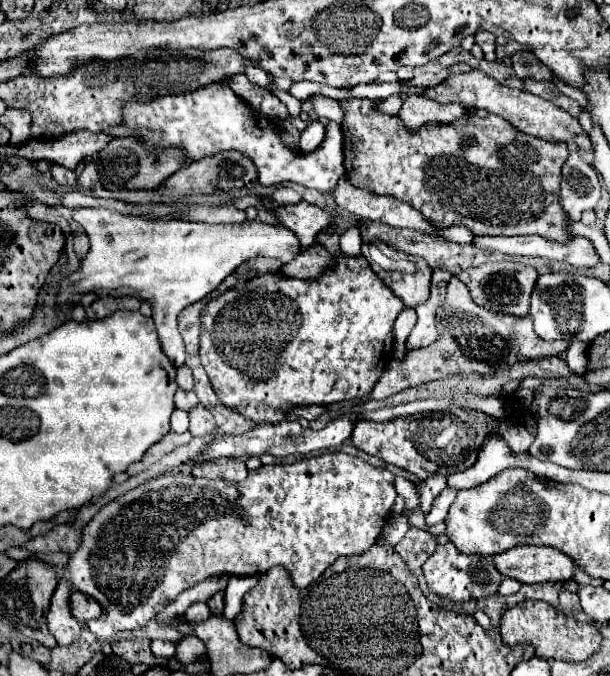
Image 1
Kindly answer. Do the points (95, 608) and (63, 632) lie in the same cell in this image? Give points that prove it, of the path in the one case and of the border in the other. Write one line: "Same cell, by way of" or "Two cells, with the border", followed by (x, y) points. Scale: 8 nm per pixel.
Two cells, with the border (72, 588), (71, 596), (69, 597), (72, 616), (74, 616), (74, 618), (76, 618), (76, 620), (78, 620), (78, 622), (81, 625)

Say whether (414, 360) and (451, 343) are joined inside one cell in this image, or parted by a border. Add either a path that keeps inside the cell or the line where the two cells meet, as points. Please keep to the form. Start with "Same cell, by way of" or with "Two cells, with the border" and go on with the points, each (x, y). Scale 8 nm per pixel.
Same cell, by way of (433, 351)

